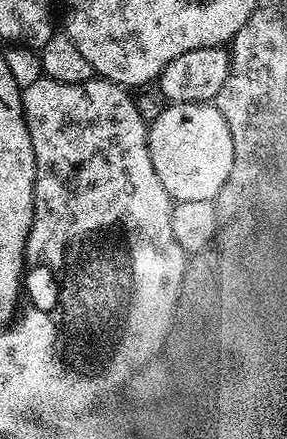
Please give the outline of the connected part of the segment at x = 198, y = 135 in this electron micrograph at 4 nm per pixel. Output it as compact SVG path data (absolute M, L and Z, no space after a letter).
M212 101L166 102L158 105L158 110L150 118L144 119L145 147L148 163L157 182L166 195L186 198L209 198L219 188L231 160L231 136L227 136L227 124L223 116L213 106Z

